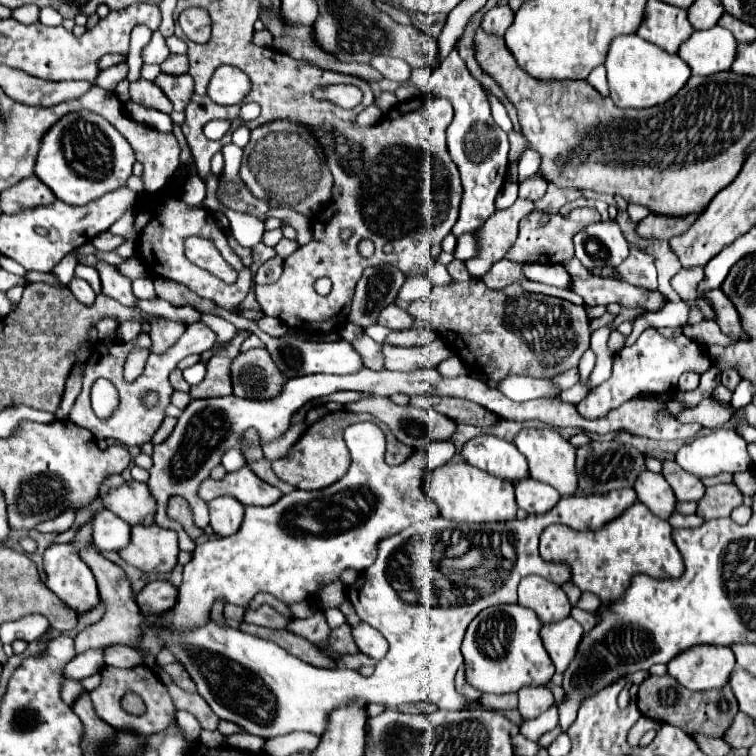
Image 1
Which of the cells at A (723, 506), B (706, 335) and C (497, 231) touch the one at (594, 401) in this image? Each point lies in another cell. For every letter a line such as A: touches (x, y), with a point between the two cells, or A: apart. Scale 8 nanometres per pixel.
A: apart
B: touches (691, 339)
C: apart

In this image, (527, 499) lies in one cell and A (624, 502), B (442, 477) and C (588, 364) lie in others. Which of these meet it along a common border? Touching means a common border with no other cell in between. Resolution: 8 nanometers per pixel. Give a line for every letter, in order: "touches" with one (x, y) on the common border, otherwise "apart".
A: touches (545, 512)
B: touches (515, 497)
C: apart

